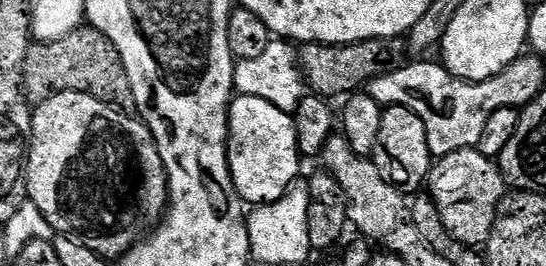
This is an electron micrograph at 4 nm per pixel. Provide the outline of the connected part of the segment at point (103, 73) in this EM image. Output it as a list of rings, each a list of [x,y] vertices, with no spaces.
[[[89,24],[68,32],[68,36],[60,40],[35,41],[22,65],[22,89],[27,99],[34,104],[60,92],[84,92],[109,106],[117,106],[123,112],[135,109],[132,84],[128,80],[124,60],[120,60],[120,52],[116,52],[116,44],[112,44],[108,36]]]

